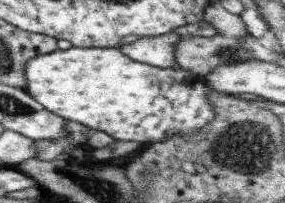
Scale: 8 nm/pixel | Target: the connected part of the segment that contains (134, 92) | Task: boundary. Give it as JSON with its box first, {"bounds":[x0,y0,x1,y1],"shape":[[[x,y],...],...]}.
{"bounds":[25,48,216,142],"shape":[[[77,48],[57,49],[49,54],[37,55],[25,65],[26,92],[45,110],[63,116],[67,120],[77,120],[89,128],[107,132],[114,140],[161,142],[173,135],[188,137],[213,120],[215,111],[208,102],[208,96],[216,90],[208,87],[205,77],[184,69],[151,68],[149,64],[139,64],[123,56],[119,48]]]}

